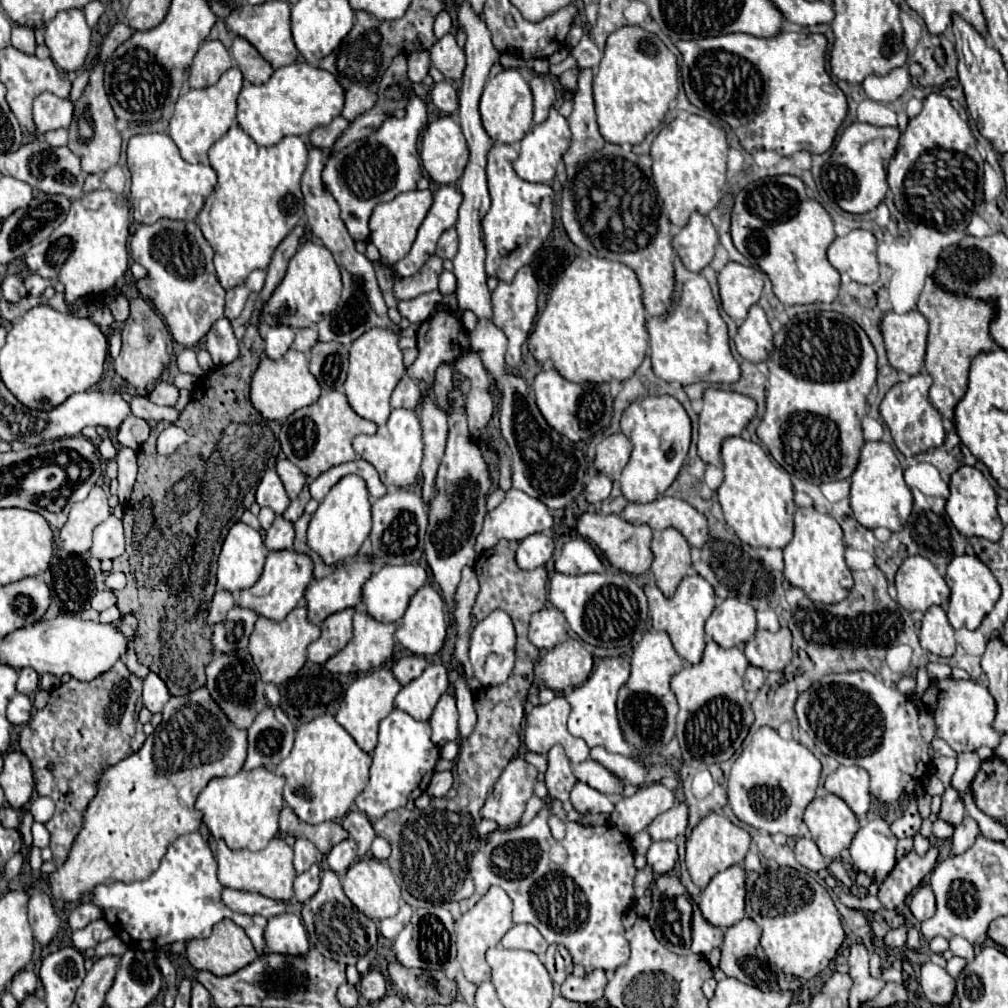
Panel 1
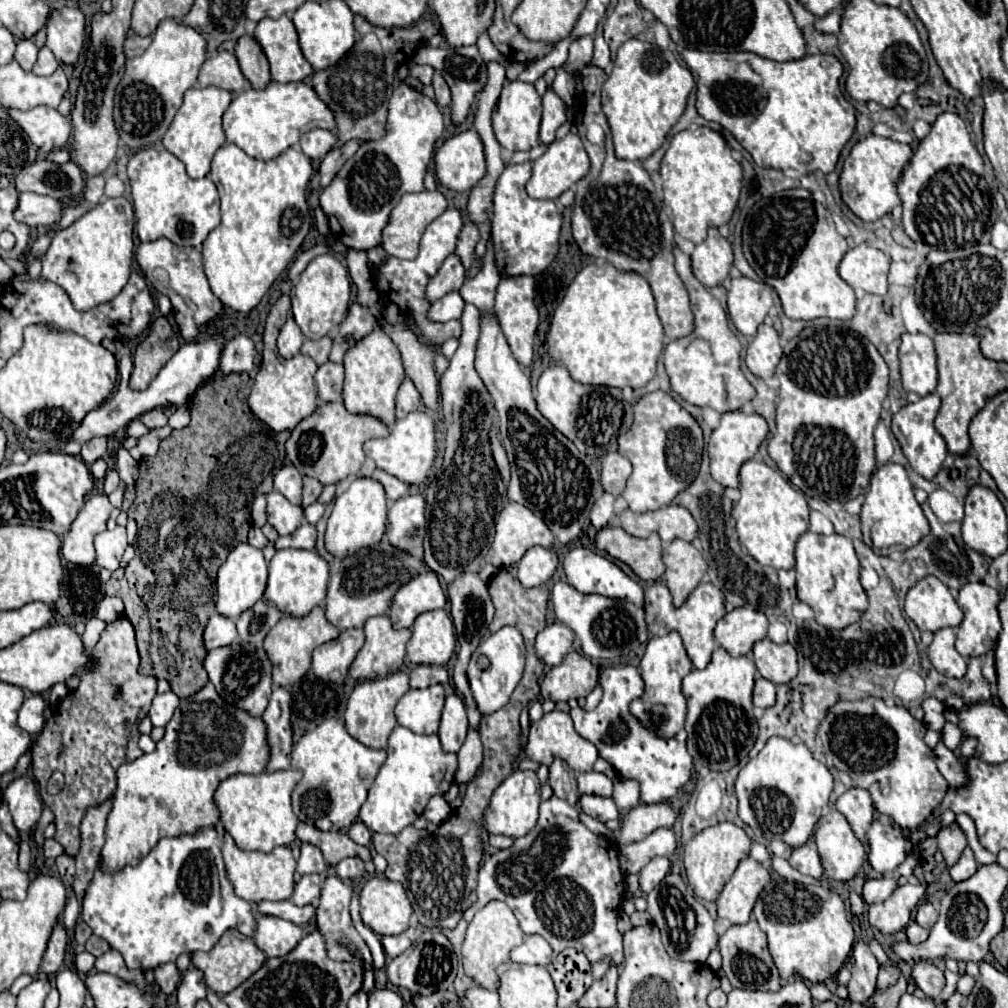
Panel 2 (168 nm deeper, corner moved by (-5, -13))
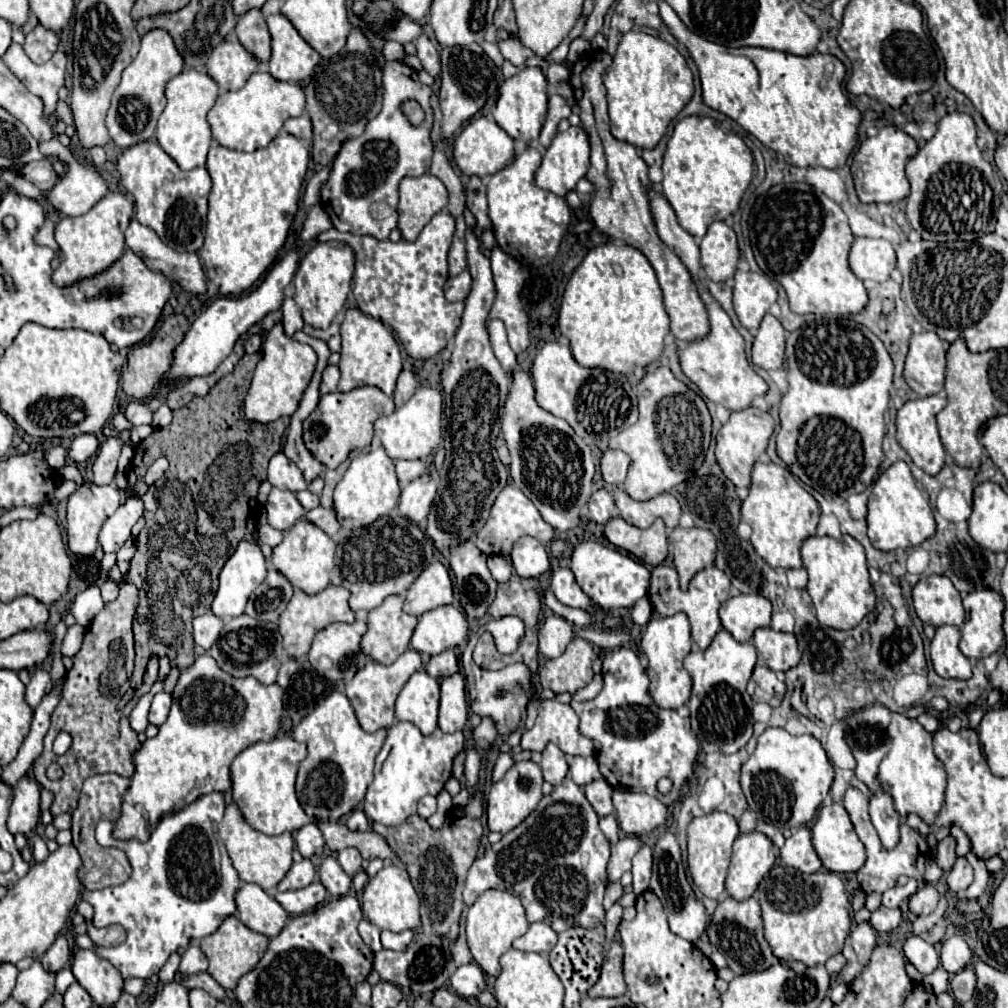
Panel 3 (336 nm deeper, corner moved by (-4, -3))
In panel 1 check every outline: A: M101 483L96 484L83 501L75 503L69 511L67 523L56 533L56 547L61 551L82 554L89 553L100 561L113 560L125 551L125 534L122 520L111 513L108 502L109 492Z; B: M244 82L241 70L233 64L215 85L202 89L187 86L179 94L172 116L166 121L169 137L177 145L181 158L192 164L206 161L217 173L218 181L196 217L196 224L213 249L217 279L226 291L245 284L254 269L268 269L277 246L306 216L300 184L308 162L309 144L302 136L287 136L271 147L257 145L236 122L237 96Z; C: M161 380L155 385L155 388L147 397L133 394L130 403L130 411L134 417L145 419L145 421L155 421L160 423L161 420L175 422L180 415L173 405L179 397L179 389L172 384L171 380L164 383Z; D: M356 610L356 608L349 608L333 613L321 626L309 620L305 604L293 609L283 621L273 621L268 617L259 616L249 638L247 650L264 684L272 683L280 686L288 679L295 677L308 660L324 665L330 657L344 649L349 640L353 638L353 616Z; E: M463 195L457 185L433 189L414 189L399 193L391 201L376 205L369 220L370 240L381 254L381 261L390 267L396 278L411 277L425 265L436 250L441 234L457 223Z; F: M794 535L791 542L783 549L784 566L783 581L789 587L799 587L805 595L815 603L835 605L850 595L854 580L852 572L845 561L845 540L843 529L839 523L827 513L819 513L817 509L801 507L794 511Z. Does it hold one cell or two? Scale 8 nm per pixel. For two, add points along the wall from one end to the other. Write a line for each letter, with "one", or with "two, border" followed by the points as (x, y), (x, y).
A: two, border (112, 514), (92, 529), (89, 552)
B: two, border (235, 122), (208, 149), (206, 161)
C: two, border (146, 397), (156, 404), (172, 406)
D: two, border (320, 626), (319, 635), (307, 647), (308, 659)
E: two, border (434, 191), (432, 202), (418, 226), (416, 236), (410, 248), (403, 256), (389, 266)
F: one

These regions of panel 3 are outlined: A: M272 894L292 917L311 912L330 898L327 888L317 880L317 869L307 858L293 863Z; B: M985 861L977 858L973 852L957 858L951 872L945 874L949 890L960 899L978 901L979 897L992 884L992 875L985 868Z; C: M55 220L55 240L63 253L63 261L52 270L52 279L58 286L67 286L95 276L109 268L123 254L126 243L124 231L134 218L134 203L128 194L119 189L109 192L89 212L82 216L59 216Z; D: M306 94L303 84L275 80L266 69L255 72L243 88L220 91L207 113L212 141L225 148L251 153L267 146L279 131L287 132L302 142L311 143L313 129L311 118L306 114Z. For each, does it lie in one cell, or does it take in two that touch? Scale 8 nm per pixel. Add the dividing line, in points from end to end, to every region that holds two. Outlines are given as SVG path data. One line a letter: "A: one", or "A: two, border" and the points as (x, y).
A: two, border (316, 880), (298, 889), (287, 891), (275, 890)
B: two, border (965, 857), (972, 868), (973, 879), (958, 896)
C: one
D: two, border (305, 113), (290, 116), (282, 124), (282, 130)

